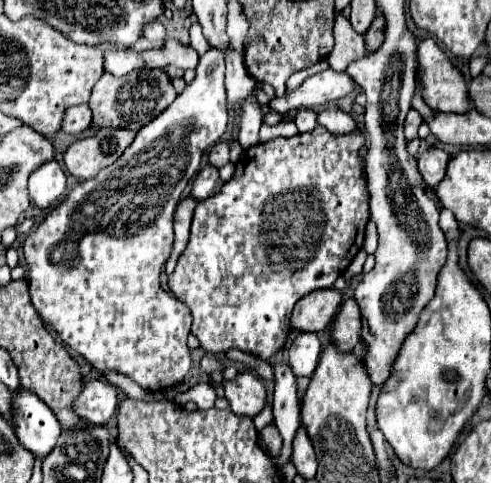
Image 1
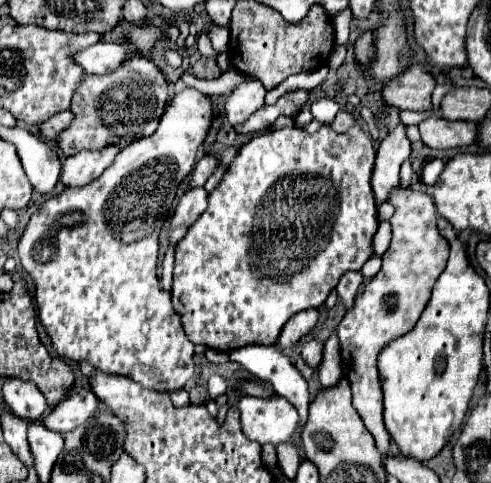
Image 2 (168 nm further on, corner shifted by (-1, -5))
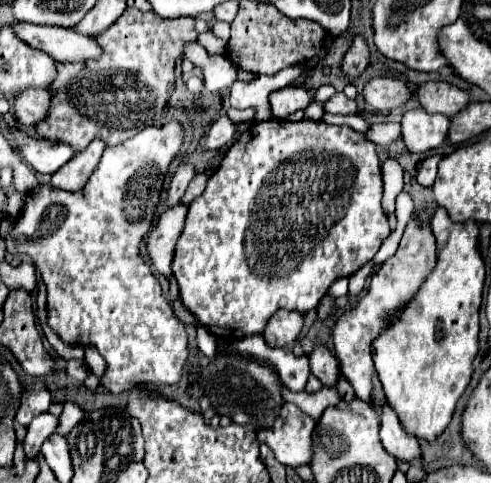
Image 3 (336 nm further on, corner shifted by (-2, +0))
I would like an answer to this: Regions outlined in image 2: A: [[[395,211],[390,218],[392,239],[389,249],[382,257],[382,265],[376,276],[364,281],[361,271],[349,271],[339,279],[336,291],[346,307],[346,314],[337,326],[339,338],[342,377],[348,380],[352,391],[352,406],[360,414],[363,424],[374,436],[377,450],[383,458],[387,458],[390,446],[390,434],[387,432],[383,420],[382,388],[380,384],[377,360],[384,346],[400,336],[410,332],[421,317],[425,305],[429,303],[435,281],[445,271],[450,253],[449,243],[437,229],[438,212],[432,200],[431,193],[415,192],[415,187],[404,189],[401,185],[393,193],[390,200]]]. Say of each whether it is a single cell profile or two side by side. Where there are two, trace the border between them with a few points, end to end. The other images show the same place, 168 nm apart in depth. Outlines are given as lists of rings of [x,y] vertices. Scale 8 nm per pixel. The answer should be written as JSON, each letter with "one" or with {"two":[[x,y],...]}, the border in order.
{"A":{"two":[[364,281],[354,296],[352,306],[347,310]]}}

